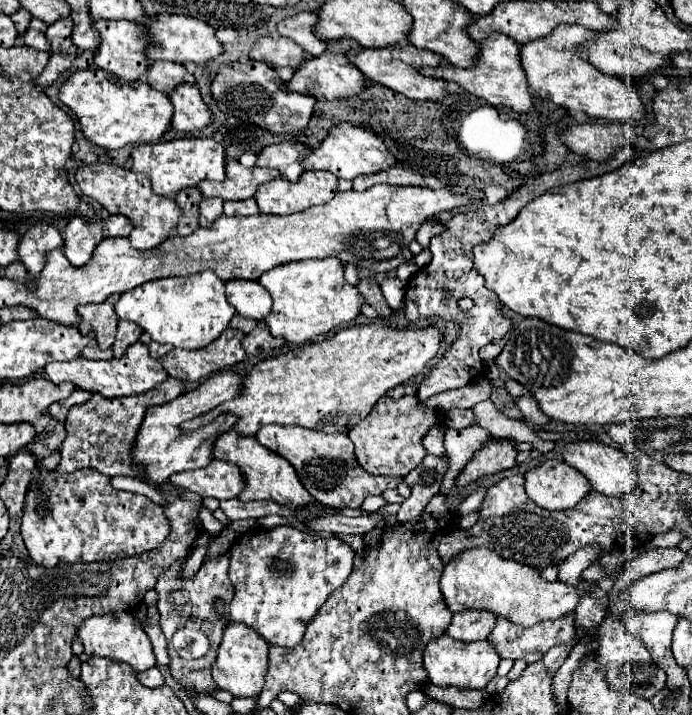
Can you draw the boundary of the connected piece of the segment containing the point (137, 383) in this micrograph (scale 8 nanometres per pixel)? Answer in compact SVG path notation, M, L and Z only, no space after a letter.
M134 343L132 347L126 349L126 353L122 355L122 359L110 359L110 361L90 361L84 357L76 357L72 361L64 361L64 363L48 363L44 367L48 379L52 383L64 383L64 381L72 381L76 383L78 389L86 389L92 393L102 393L104 397L124 397L124 395L134 395L134 393L144 393L150 391L152 387L156 387L158 383L162 383L164 379L168 379L166 371L162 369L162 365L152 359L148 355L148 347L144 343Z

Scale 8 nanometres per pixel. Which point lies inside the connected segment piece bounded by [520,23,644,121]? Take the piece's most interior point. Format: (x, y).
(554, 71)

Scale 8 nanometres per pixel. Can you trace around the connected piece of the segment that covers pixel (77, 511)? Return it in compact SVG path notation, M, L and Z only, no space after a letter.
M40 465L30 481L20 523L20 535L32 561L44 567L80 561L114 561L120 557L142 555L146 551L158 549L168 537L168 533L170 521L164 515L164 509L154 505L146 495L114 489L110 477L98 473L96 469L82 469L62 475L58 471L42 471Z

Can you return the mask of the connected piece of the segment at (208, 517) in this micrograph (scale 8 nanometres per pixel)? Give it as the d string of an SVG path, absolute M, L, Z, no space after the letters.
M200 505L198 517L200 517L200 523L202 523L202 527L204 527L204 529L206 529L210 535L218 535L218 533L222 531L222 525L220 525L220 521L216 521L216 519L212 517L212 511L210 511L210 509L206 509L204 505Z

